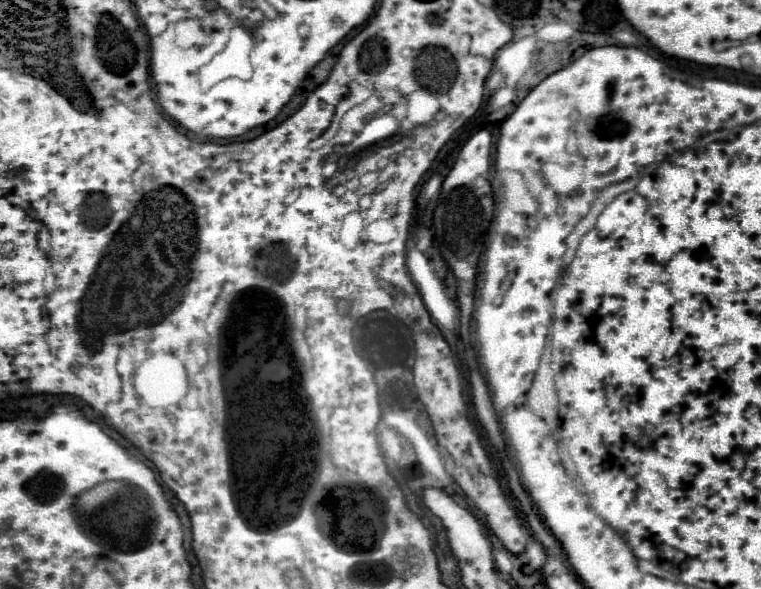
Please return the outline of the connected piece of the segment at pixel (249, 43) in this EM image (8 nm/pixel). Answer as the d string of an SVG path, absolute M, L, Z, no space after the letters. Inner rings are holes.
M239 25L234 27L225 49L217 55L207 56L211 61L205 65L205 71L214 74L223 71L224 79L236 77L250 81L254 75L250 54L256 45L255 31Z

